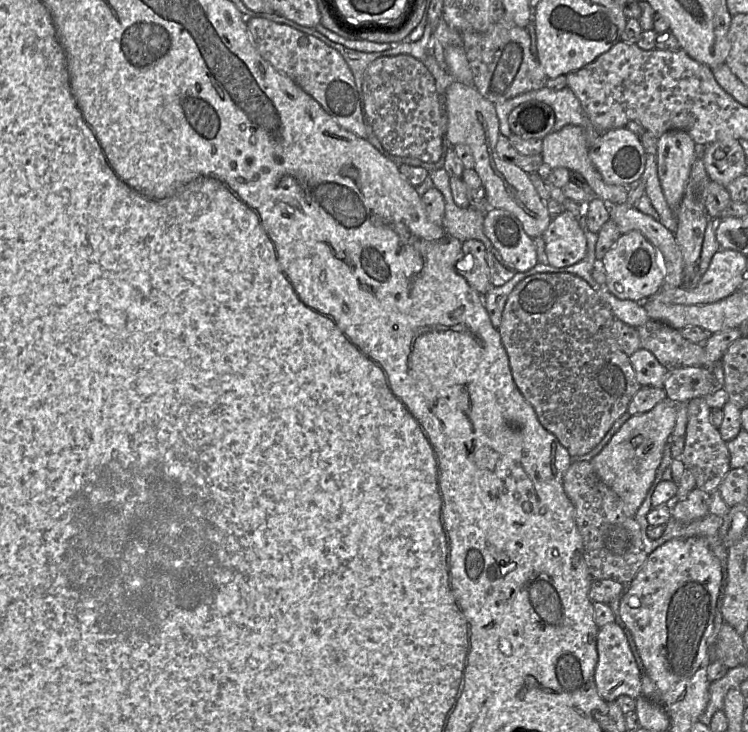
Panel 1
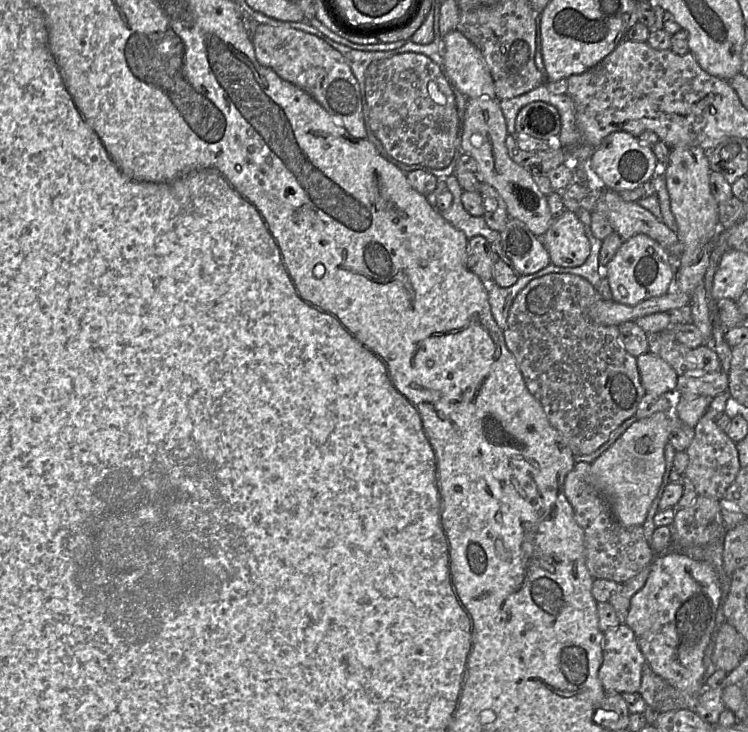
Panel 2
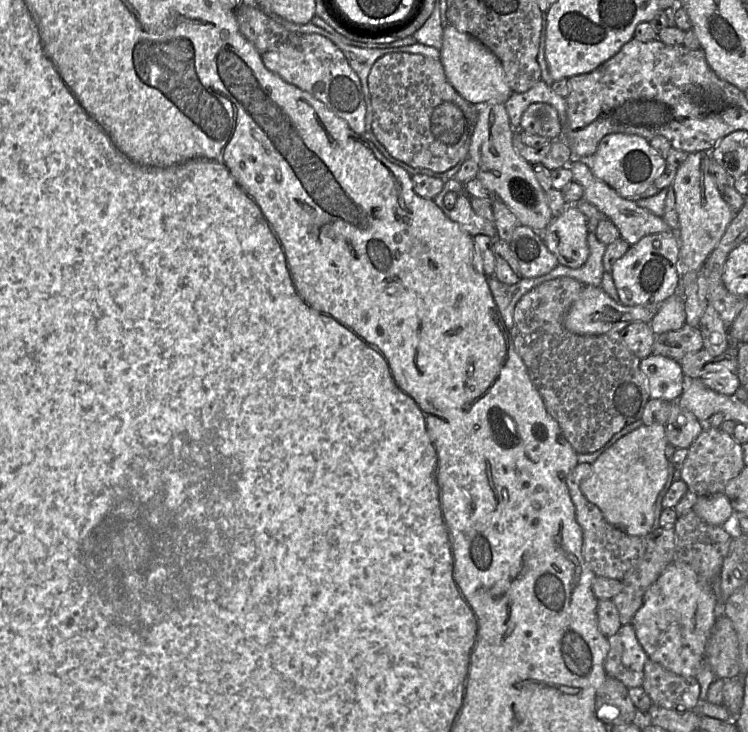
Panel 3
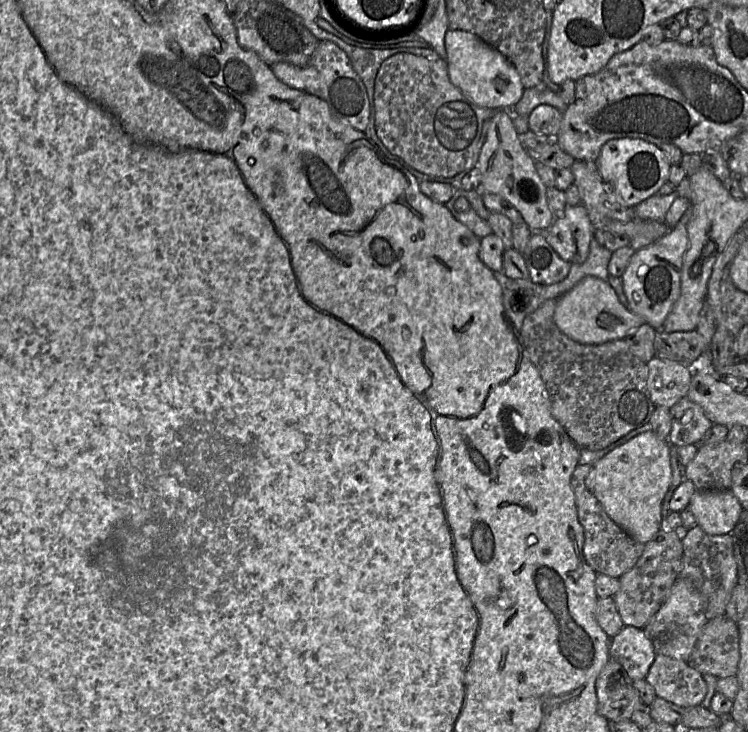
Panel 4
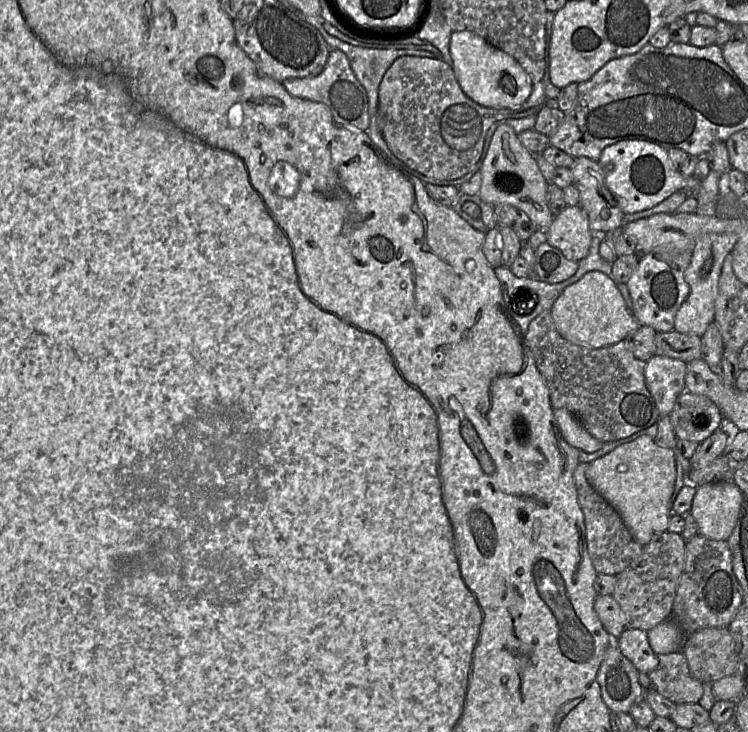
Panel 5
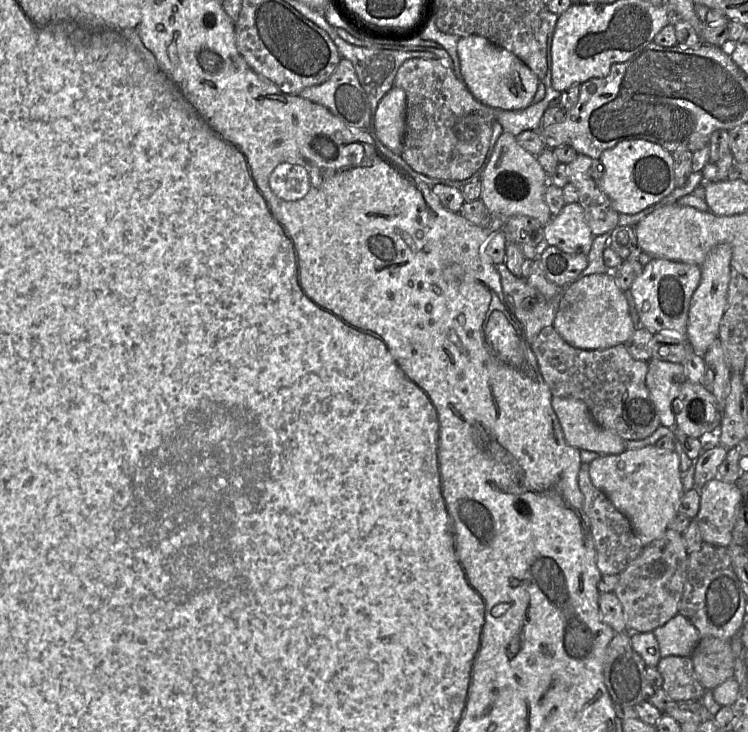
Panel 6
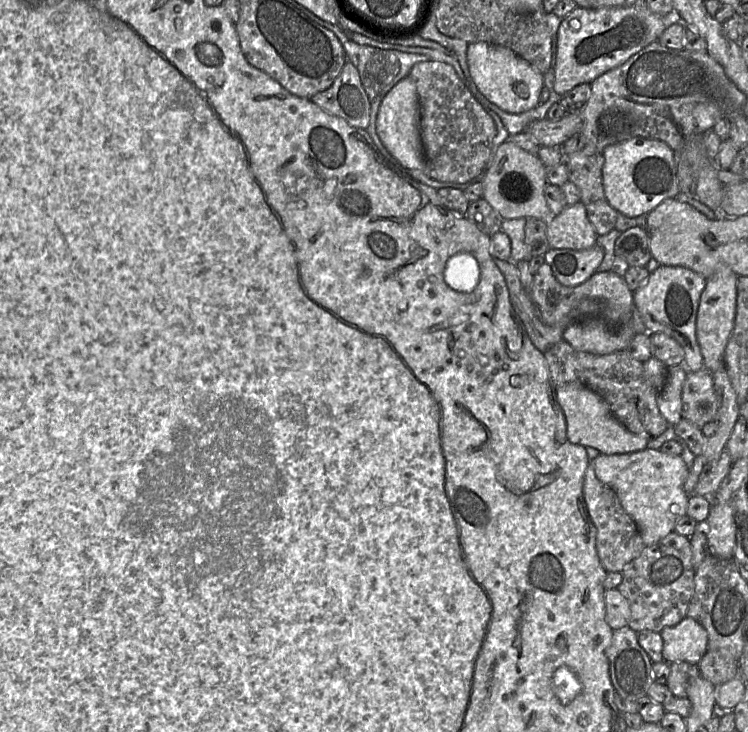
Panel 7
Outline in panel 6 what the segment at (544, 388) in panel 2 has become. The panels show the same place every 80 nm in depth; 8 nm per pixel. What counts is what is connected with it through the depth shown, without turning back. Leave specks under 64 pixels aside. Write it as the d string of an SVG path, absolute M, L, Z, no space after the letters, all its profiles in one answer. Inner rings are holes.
M551 325L540 331L530 347L552 395L583 401L600 427L626 441L645 439L661 425L646 386L648 363L633 358L624 344L607 349L579 349L567 343Z

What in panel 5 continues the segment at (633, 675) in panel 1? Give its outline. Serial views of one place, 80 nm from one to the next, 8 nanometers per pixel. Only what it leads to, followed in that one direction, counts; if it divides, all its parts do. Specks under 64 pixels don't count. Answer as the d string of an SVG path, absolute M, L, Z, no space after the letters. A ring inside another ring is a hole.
M626 628L617 639L613 640L621 653L635 666L639 672L648 674L658 665L658 655L656 655L652 650L648 641L648 634L645 630Z

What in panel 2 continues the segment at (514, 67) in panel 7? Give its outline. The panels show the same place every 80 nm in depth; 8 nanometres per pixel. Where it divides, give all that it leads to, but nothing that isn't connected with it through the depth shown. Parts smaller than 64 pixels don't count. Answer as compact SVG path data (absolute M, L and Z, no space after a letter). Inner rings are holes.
M458 30L443 37L443 70L453 88L468 99L495 98L493 78L483 55Z

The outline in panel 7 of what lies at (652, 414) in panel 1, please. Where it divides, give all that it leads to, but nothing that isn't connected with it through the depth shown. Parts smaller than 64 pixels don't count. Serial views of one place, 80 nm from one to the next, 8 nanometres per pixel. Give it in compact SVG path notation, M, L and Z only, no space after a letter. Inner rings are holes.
M646 448L626 454L600 454L592 460L592 466L598 480L617 494L622 507L637 525L645 546L654 545L671 533L678 519L687 515L689 495L684 491L684 483L688 477L689 469L684 463L682 456L669 455L660 450Z

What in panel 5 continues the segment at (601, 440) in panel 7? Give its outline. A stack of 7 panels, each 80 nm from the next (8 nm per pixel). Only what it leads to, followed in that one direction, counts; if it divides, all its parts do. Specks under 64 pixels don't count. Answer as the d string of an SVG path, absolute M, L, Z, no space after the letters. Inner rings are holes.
M556 408L554 417L565 441L580 451L592 453L601 449L604 442L593 437L567 409Z

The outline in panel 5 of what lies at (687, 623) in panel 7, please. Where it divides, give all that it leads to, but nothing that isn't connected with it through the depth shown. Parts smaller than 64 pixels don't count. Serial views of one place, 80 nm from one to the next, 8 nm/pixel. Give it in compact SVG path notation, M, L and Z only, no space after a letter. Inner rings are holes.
M669 618L649 631L648 641L656 655L682 652L687 634L676 620Z

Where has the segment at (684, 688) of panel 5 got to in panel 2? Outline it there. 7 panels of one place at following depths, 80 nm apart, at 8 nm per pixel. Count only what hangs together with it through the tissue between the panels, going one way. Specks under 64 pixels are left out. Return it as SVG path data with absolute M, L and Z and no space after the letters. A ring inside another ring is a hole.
M646 663L642 670L642 680L638 693L646 704L656 712L668 712L679 709L693 709L695 697L684 694L668 681L653 672Z

